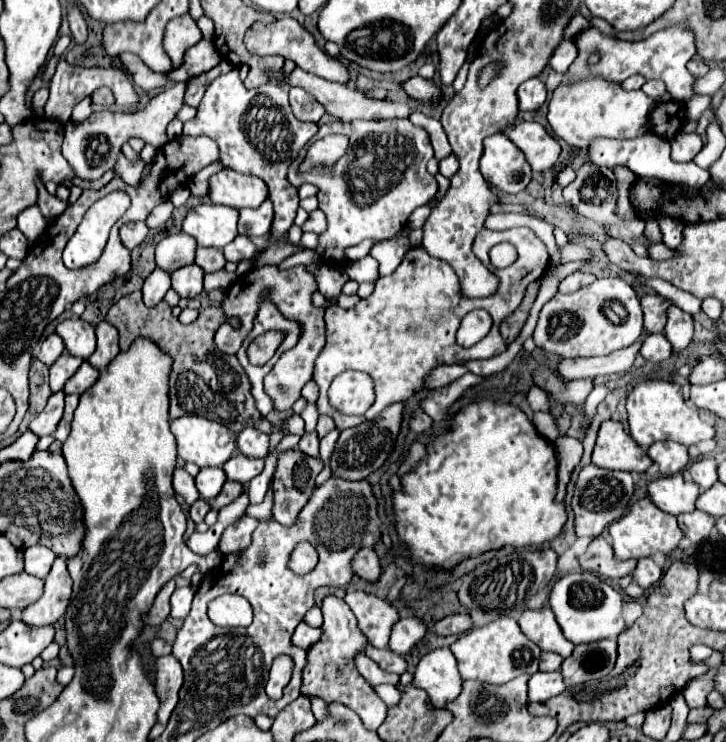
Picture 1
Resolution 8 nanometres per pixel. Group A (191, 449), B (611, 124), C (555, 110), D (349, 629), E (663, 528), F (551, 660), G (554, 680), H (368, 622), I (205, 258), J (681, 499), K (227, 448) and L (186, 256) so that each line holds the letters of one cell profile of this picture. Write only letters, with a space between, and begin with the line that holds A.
A K
B C
D
E
F
G
H
I
J
L

